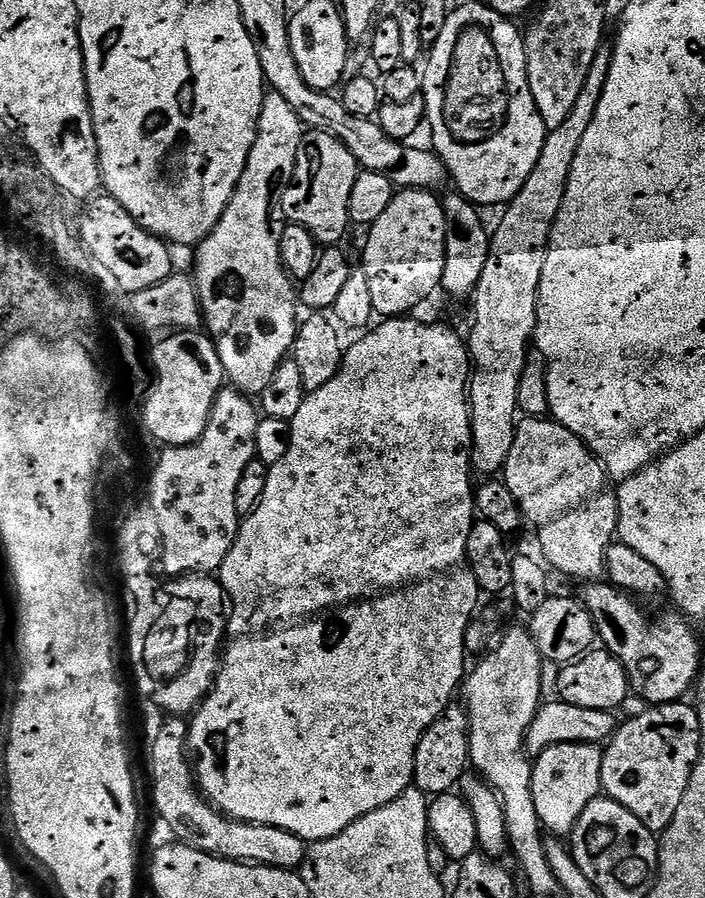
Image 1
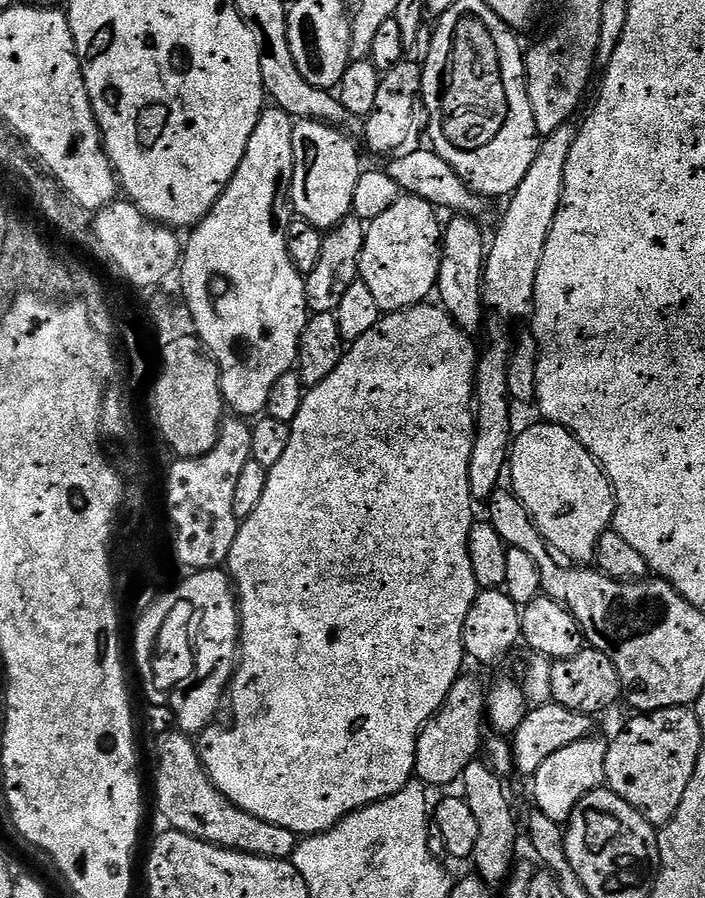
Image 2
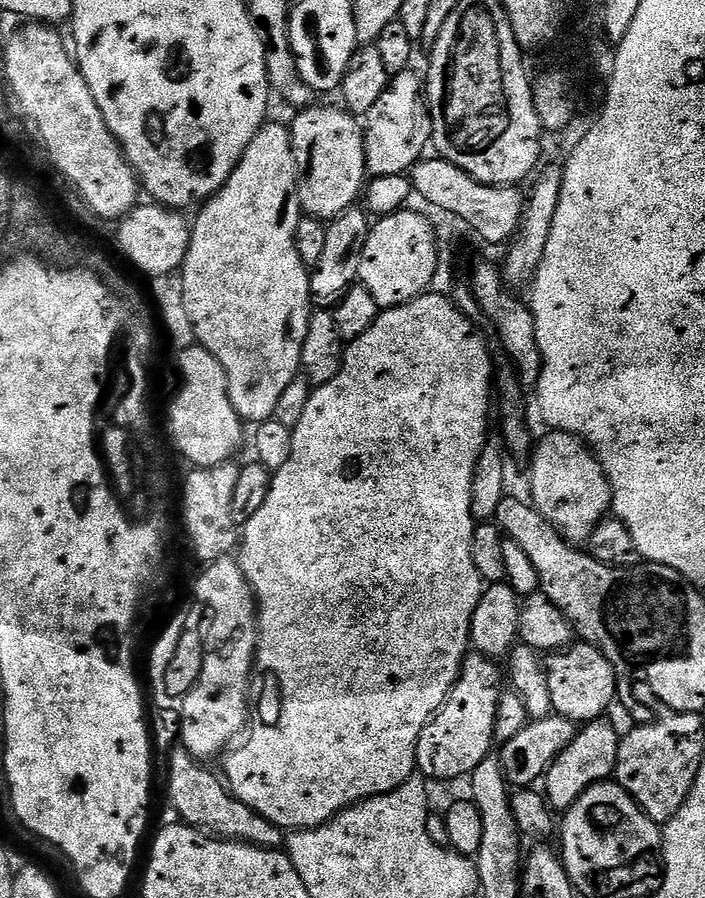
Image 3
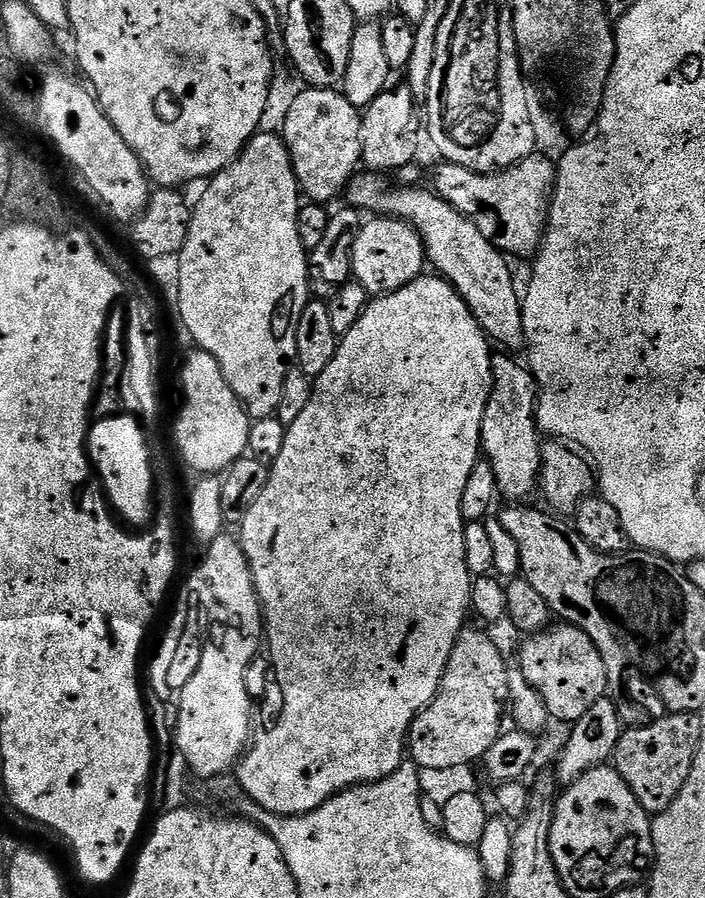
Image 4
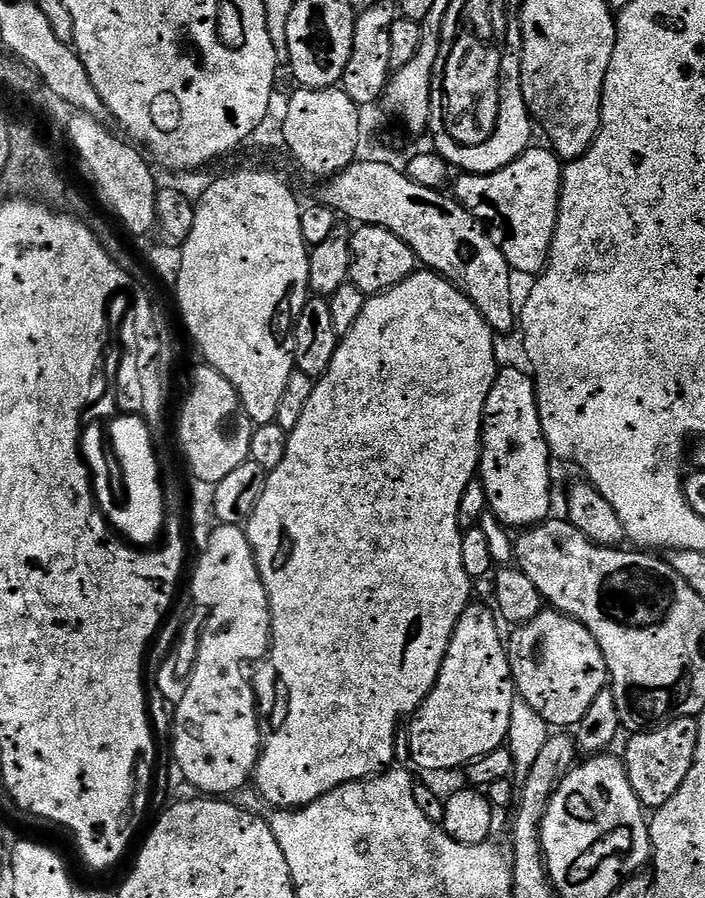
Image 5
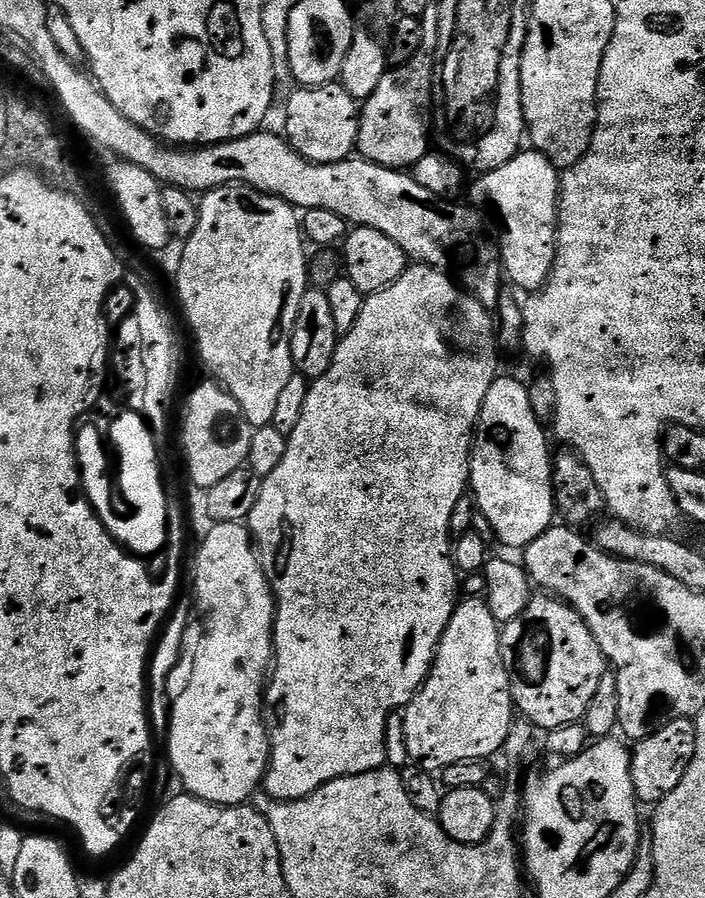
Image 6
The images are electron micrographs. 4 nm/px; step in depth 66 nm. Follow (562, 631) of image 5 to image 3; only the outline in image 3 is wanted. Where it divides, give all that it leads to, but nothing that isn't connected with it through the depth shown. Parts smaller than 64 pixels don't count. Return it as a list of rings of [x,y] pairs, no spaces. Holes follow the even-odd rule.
[[[576,642],[563,650],[553,651],[547,660],[551,711],[555,715],[564,716],[573,722],[599,720],[611,706],[612,699],[617,699],[616,672],[612,669],[612,663],[594,646]]]

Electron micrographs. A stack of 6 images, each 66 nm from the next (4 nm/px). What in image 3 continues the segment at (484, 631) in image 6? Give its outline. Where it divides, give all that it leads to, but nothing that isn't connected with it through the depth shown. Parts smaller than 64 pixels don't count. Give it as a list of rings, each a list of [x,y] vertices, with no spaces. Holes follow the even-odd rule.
[[[468,654],[463,657],[460,673],[452,683],[443,706],[418,734],[416,766],[421,777],[444,780],[467,776],[490,756],[494,748],[496,703],[502,693],[501,687],[498,688],[500,676],[495,666],[485,655]]]

